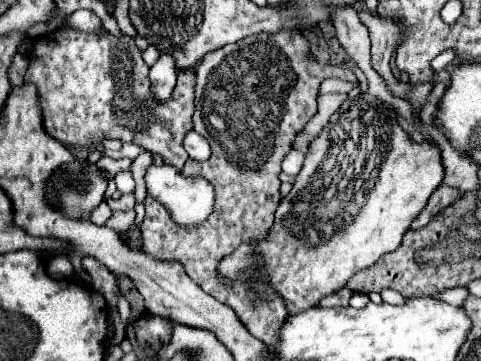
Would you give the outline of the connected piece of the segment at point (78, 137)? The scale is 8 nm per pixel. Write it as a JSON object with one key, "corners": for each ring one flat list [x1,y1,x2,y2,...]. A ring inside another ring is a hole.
{"corners":[[60,27,56,31,52,31,50,35,44,35,44,37,38,37,34,39,32,43,32,51,30,51,30,67,24,75,24,81,36,85,38,89,38,99,40,99,40,107,42,107,42,125,44,125,44,131,54,137,56,141,64,143,64,145,72,145,72,147,96,147,98,143,102,143,104,139,118,139,120,143,134,143,134,145,140,145,144,149,150,149,152,153,158,153,166,165,172,165,176,167,178,171,184,167,188,155,182,147,182,139,184,135,192,129,192,113,194,113,194,73,192,71,180,71,178,73,178,85,172,93,172,99,168,103,152,103,152,91,150,91,150,79,148,79,148,65,144,63,142,59,142,51,136,47,134,43,134,37,130,35,112,35,112,33,84,33,84,31,78,31,78,29,72,29,72,27]]}

